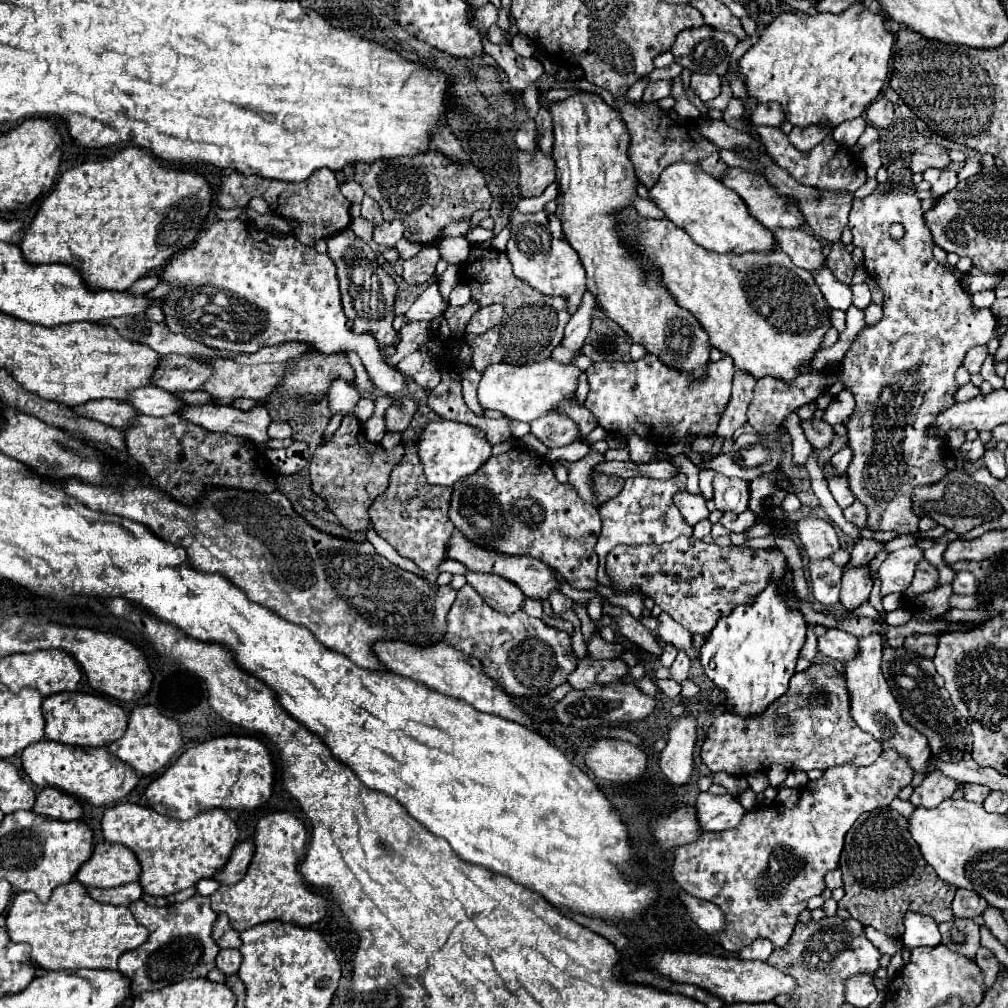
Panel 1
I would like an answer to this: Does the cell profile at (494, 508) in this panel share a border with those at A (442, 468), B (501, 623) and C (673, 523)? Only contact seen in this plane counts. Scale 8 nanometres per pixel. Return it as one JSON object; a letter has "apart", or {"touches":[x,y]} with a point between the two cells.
{"A":{"touches":[473,472]},"B":"apart","C":{"touches":[596,543]}}

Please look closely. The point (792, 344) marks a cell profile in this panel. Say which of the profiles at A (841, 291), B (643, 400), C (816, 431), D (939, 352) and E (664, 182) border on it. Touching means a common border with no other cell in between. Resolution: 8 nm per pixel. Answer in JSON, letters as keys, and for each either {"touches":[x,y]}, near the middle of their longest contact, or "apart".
{"A":{"touches":[820,290]},"B":{"touches":[731,359]},"C":"apart","D":{"touches":[781,378]},"E":{"touches":[709,248]}}

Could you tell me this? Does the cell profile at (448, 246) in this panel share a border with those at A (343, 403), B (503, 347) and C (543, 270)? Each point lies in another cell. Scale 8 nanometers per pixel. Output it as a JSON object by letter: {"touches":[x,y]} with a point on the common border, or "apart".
{"A":"apart","B":{"touches":[467,255]},"C":"apart"}

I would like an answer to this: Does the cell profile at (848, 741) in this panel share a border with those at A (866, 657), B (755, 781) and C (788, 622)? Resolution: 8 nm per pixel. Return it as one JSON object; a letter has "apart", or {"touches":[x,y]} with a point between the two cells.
{"A":{"touches":[854,719]},"B":{"touches":[756,770]},"C":{"touches":[766,709]}}

